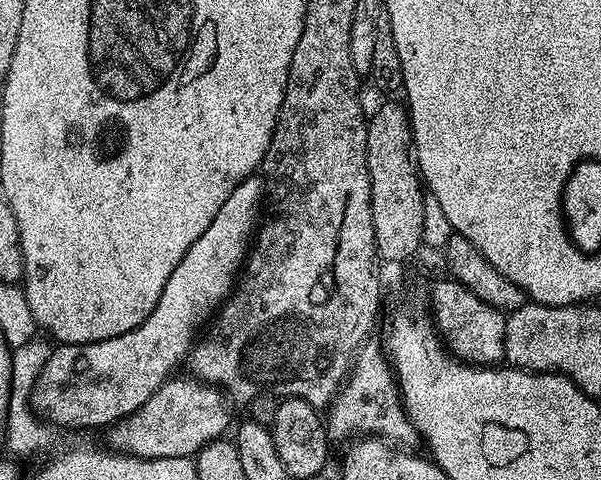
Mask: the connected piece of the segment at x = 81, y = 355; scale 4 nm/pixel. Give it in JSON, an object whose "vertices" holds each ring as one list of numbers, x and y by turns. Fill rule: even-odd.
{"vertices":[[261,176,246,177,239,183,236,191,232,191,232,195,224,199,220,211,216,211,216,219,208,223,208,231,204,231,204,235,200,235,200,239,196,239,196,243,188,247,184,259,176,263,176,271,172,271,168,283,164,283,164,291,156,307,148,315,148,319,140,323,140,327,119,337,93,341,87,345,59,344,51,348,50,356,46,358,44,367,36,379,34,390,30,392,31,409,51,426,59,425,62,429,90,429,93,425,109,427,115,421,121,421,123,417,132,415,137,409,144,407,144,403,148,403,154,392,177,370,174,368,189,358,200,330,230,296,260,228,265,195,266,186]]}

